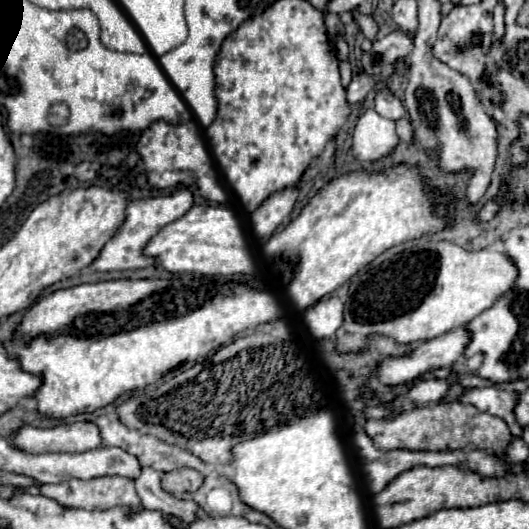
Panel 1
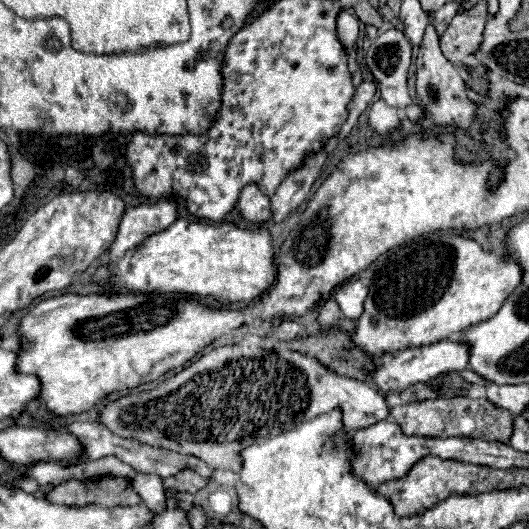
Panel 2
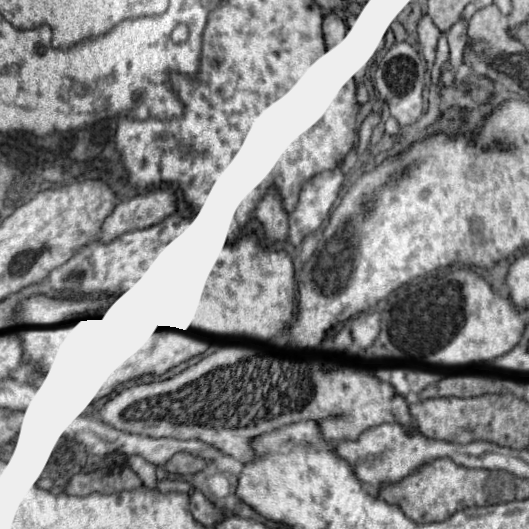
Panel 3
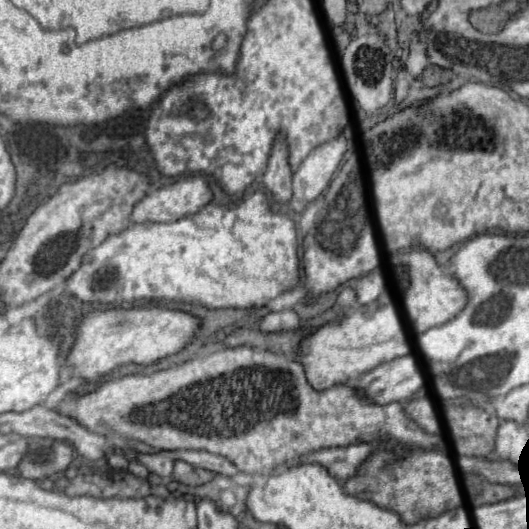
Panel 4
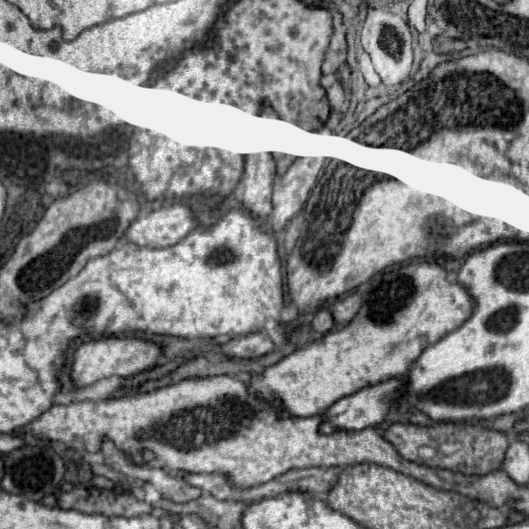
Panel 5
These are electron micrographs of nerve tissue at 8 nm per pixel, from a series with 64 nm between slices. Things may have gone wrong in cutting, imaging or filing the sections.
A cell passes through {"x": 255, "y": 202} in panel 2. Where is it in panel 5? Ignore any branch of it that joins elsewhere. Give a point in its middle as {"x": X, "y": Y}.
{"x": 258, "y": 177}

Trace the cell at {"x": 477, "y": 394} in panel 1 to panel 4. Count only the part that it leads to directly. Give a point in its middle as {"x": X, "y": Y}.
{"x": 513, "y": 407}

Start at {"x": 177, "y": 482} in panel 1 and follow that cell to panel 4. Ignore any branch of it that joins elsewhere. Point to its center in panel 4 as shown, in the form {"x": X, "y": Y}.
{"x": 184, "y": 473}

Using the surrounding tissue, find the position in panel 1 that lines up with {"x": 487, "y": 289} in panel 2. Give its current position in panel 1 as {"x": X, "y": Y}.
{"x": 468, "y": 290}

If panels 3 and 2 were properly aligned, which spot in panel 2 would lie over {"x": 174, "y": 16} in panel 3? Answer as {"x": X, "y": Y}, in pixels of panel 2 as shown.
{"x": 194, "y": 38}

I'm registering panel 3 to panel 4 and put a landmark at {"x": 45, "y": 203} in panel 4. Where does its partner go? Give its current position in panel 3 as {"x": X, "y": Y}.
{"x": 26, "y": 205}

